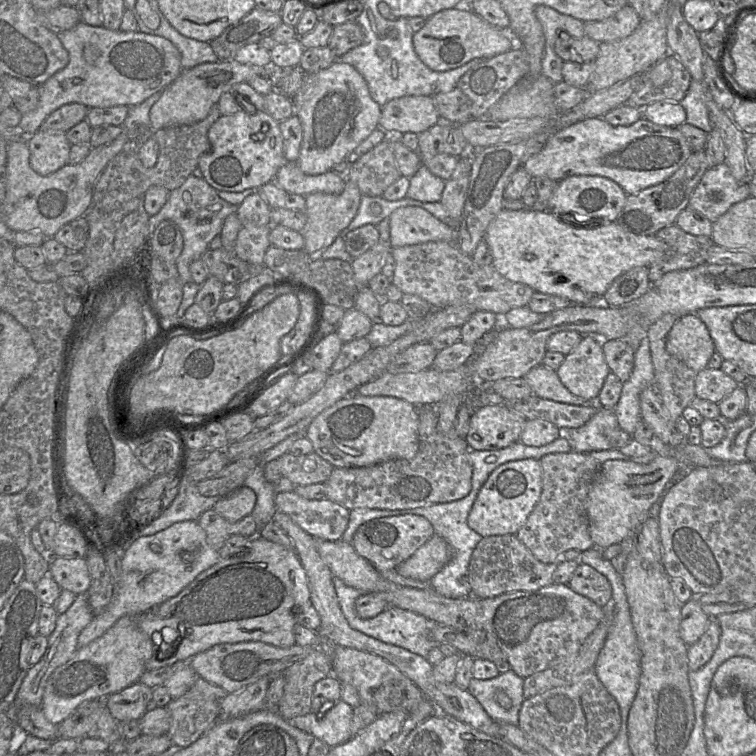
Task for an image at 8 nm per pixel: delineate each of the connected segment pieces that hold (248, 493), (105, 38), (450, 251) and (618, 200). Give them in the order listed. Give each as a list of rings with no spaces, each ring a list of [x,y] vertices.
[[[241,486],[227,496],[223,496],[213,509],[227,521],[234,523],[252,513],[256,503],[255,492]]]
[[[81,20],[73,28],[60,32],[58,38],[69,54],[69,62],[65,68],[38,86],[39,99],[36,108],[22,114],[18,125],[26,137],[37,132],[44,120],[65,104],[80,103],[88,108],[137,105],[161,89],[166,89],[183,71],[179,50],[161,36],[140,31],[110,30],[104,26],[88,25]]]
[[[430,241],[420,244],[395,247],[391,249],[391,253],[395,259],[396,264],[393,277],[391,278],[391,283],[398,287],[404,294],[414,294],[426,300],[432,306],[433,309],[441,309],[454,305],[465,305],[473,306],[477,310],[491,311],[497,314],[498,316],[502,317],[513,308],[527,306],[527,304],[532,298],[533,293],[535,292],[535,290],[533,290],[533,288],[531,288],[528,285],[513,282],[505,278],[493,267],[493,265],[480,266],[476,264],[473,261],[472,256],[466,255],[459,250],[456,243],[450,243],[445,241]]]
[[[575,175],[559,181],[557,189],[549,200],[548,211],[552,212],[554,215],[569,215],[574,213],[585,220],[593,219],[595,222],[593,224],[601,225],[602,223],[610,223],[617,220],[625,205],[626,198],[627,194],[622,187],[609,178]]]

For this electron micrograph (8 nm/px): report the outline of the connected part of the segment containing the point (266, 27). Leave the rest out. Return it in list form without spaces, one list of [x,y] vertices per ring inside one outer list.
[[[255,7],[209,43],[219,61],[231,61],[240,48],[259,42],[262,38],[271,37],[272,32],[281,23],[283,22],[280,12]]]

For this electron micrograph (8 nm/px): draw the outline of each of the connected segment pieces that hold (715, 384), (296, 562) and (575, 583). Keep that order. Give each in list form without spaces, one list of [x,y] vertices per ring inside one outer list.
[[[705,369],[697,372],[695,395],[714,403],[721,402],[739,386],[733,378],[719,369]]]
[[[256,535],[247,554],[220,559],[179,594],[137,616],[138,627],[158,643],[158,648],[164,644],[169,652],[163,656],[159,653],[158,658],[152,654],[145,670],[166,667],[170,659],[189,662],[196,654],[222,643],[261,641],[292,646],[296,644],[293,630],[297,624],[292,608],[307,603],[311,603],[308,578],[296,552]]]
[[[579,563],[569,584],[573,591],[592,600],[604,608],[612,597],[612,588],[608,579],[585,563]]]

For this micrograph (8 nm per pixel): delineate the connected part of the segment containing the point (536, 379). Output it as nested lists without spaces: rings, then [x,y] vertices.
[[[542,363],[532,368],[523,378],[530,386],[533,395],[543,399],[571,405],[595,405],[572,394],[560,381],[557,372]]]

